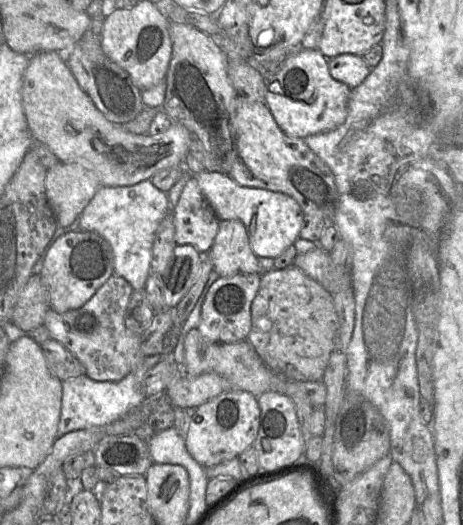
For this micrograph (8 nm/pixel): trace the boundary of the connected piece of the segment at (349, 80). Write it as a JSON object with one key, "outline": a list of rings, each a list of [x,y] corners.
{"outline":[[[350,53],[332,57],[328,59],[328,62],[332,77],[351,89],[358,87],[371,69],[363,57]]]}

